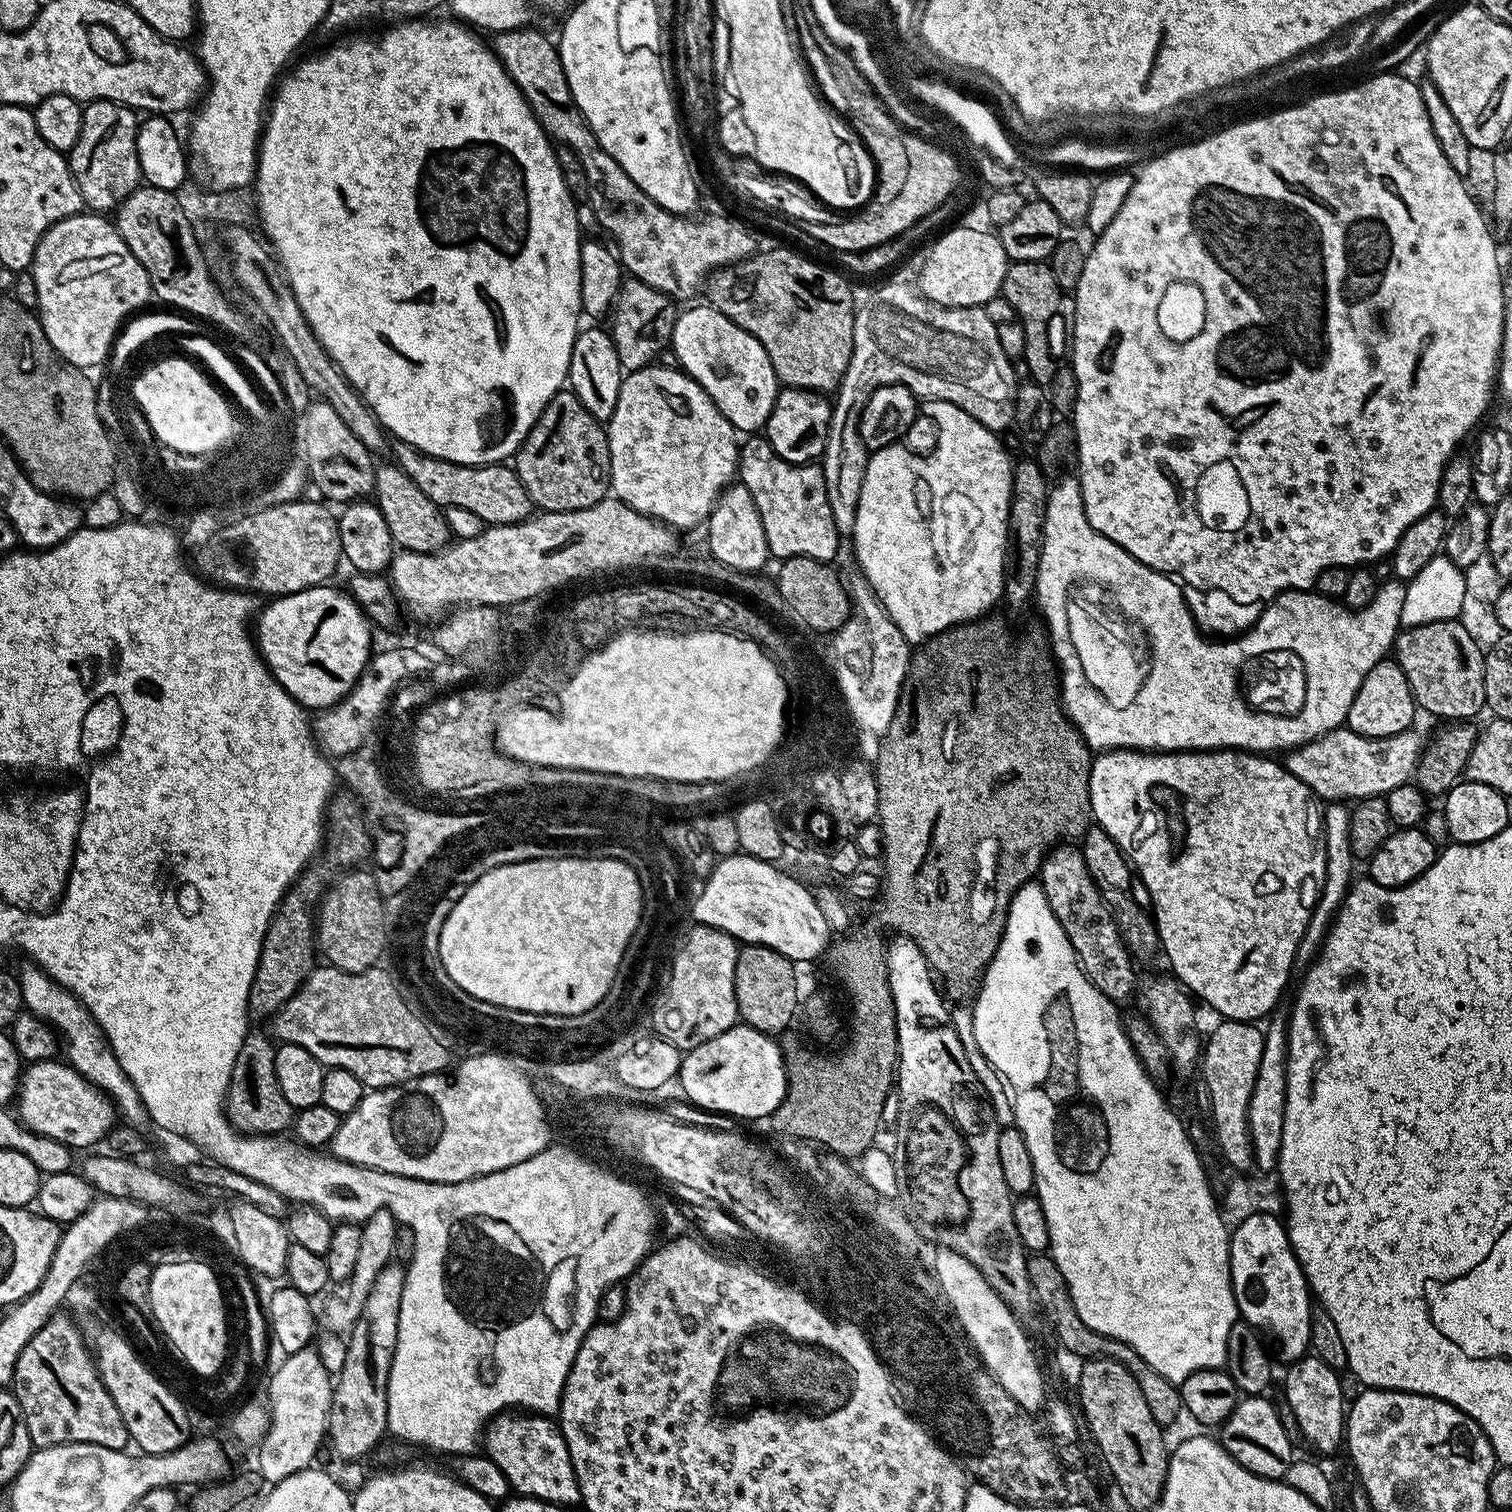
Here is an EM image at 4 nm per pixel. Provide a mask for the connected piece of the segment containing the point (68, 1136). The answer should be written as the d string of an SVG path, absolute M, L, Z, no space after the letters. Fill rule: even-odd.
M38 1060L21 1071L14 1097L15 1115L28 1130L56 1139L71 1150L99 1145L117 1123L116 1107L100 1089L73 1070L71 1064L58 1061Z

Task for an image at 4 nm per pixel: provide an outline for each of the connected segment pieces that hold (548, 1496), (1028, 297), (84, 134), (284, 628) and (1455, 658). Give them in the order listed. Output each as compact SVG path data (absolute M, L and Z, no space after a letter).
M505 1410L499 1416L494 1416L488 1421L482 1433L482 1448L486 1455L493 1460L494 1465L502 1470L513 1493L524 1498L544 1500L548 1504L571 1506L571 1504L579 1505L581 1503L578 1478L574 1474L574 1466L570 1462L570 1450L566 1450L564 1435L549 1417L523 1410Z
M1013 261L1003 279L1001 295L1012 306L1017 319L1026 324L1022 339L1024 351L1022 357L1028 364L1031 381L1044 387L1052 385L1058 364L1050 348L1050 338L1046 324L1058 316L1062 306L1062 290L1054 279L1051 265L1047 261L1034 262Z
M93 100L83 105L84 117L78 142L67 153L68 168L80 191L80 197L93 213L108 214L142 184L136 130L138 116L124 104Z
M332 587L277 596L259 609L254 624L254 639L272 677L308 710L335 707L358 683L374 655L374 628L364 609L347 591Z
M1459 619L1443 620L1442 622L1430 622L1429 624L1423 624L1422 626L1414 626L1413 628L1404 628L1400 635L1396 637L1396 643L1394 645L1394 659L1398 667L1402 670L1402 674L1406 674L1406 682L1410 682L1410 690L1412 696L1416 699L1417 709L1429 712L1432 716L1441 716L1441 721L1444 722L1468 722L1476 716L1485 707L1484 703L1484 652L1481 647L1474 642L1473 638L1470 638L1466 632L1464 625L1460 624Z

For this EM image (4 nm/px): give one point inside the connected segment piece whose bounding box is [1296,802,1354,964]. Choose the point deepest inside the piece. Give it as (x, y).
(1338, 879)

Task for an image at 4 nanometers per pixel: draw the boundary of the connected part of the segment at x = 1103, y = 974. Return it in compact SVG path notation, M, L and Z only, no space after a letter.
M1074 844L1053 847L1045 857L1038 882L1043 886L1050 908L1070 939L1076 958L1092 985L1115 1004L1133 999L1138 990L1138 980L1136 984L1131 953L1124 945L1111 909L1090 878L1079 847Z

